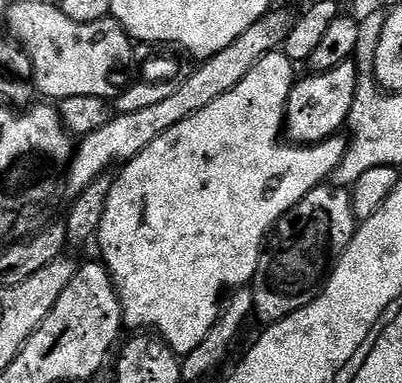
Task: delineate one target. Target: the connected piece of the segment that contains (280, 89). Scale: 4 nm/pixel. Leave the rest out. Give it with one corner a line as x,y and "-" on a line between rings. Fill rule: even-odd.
281,52
265,56
253,67
253,72
249,72
249,76
245,76
245,80
237,84
237,88
225,92
225,96
217,96
213,104
201,108
201,112
193,112
189,120
181,120
181,124
173,124
173,128
169,128
165,136
157,136
157,140
153,140
153,144
149,144
145,152
141,152
126,163
120,169
123,171
119,175
114,175
109,200
105,204
105,216
101,216
97,243
99,242
99,250
103,253
101,261
111,273
111,279
115,281
115,290
123,306
124,327
139,326
135,328
146,328
148,331
157,332
158,337
180,356
193,352
193,348
197,348
197,344
205,340
209,328
213,328
213,324
219,318
221,299
224,297
223,290
246,287
254,279
265,243
279,219
284,218
305,196
309,196
313,188
324,185
334,175
335,169
341,164
347,151
346,137
336,136
319,142
316,146
301,146
283,139
289,92
295,87
297,81
295,70
293,63

